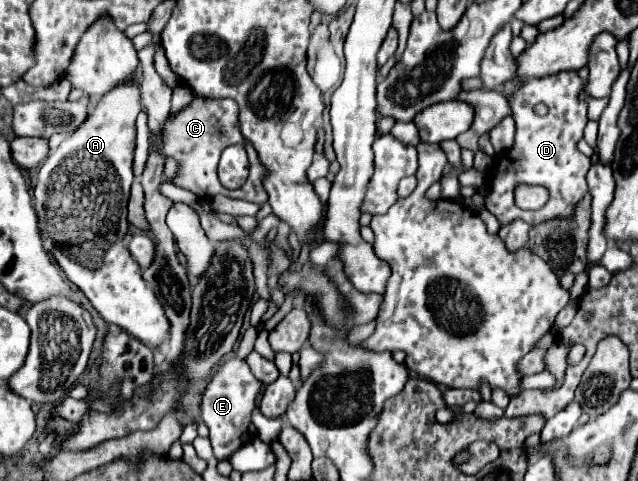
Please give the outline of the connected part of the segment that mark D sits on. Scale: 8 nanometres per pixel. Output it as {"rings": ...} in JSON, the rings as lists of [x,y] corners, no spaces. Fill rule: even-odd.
{"rings":[[[600,32],[594,38],[594,42],[590,44],[590,58],[588,58],[590,66],[588,80],[582,80],[574,70],[554,74],[552,78],[536,78],[532,82],[524,82],[508,100],[512,116],[516,120],[516,142],[510,150],[496,154],[488,178],[490,192],[486,196],[486,208],[498,218],[502,226],[510,224],[512,220],[524,220],[530,226],[536,226],[548,220],[566,220],[574,216],[576,204],[588,192],[586,172],[590,168],[590,158],[576,148],[578,140],[582,140],[582,130],[588,122],[586,100],[582,98],[582,94],[590,98],[608,96],[612,82],[620,74],[616,44],[618,38],[610,32]],[[540,102],[548,106],[546,116],[536,116],[532,110]],[[518,184],[546,186],[550,192],[548,204],[536,212],[520,210],[514,204],[514,188]]]}

